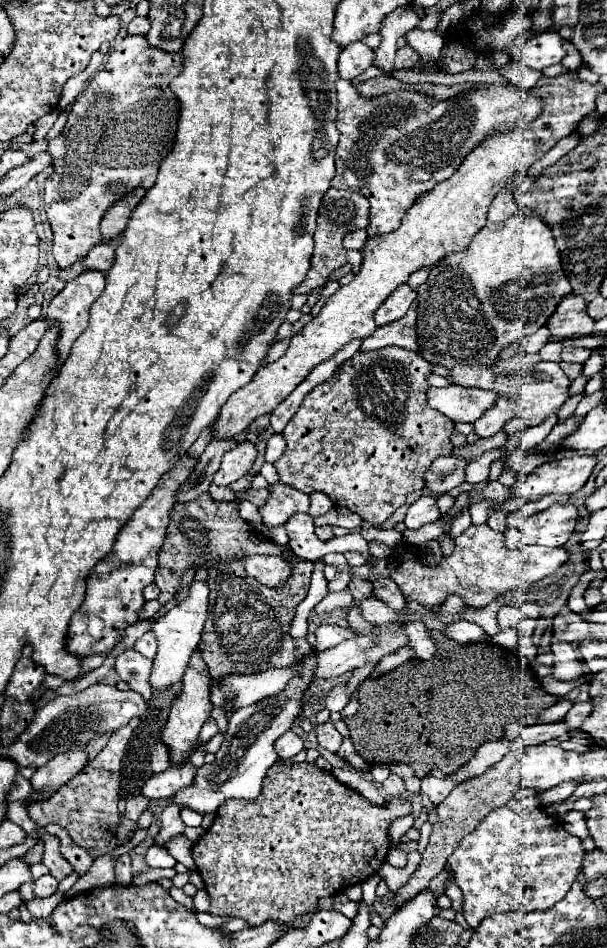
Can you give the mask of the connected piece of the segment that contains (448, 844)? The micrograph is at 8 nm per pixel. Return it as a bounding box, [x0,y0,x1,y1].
[393,753,521,907]

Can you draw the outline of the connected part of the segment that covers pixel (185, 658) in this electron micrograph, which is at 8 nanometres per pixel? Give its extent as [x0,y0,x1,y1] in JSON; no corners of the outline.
[149,581,209,691]

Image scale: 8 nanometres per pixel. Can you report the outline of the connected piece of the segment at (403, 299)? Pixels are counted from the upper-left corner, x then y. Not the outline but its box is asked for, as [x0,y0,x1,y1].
[375,285,417,327]

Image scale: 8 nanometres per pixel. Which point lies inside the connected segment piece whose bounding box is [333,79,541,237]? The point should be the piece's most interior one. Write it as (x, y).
(392, 148)

